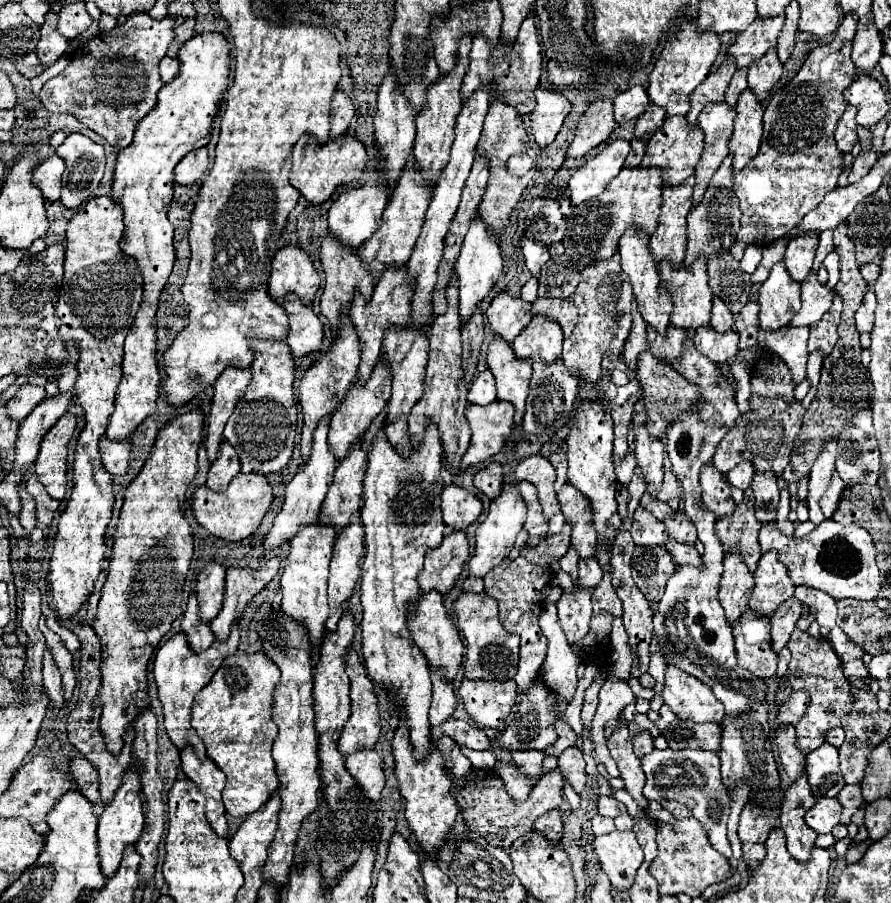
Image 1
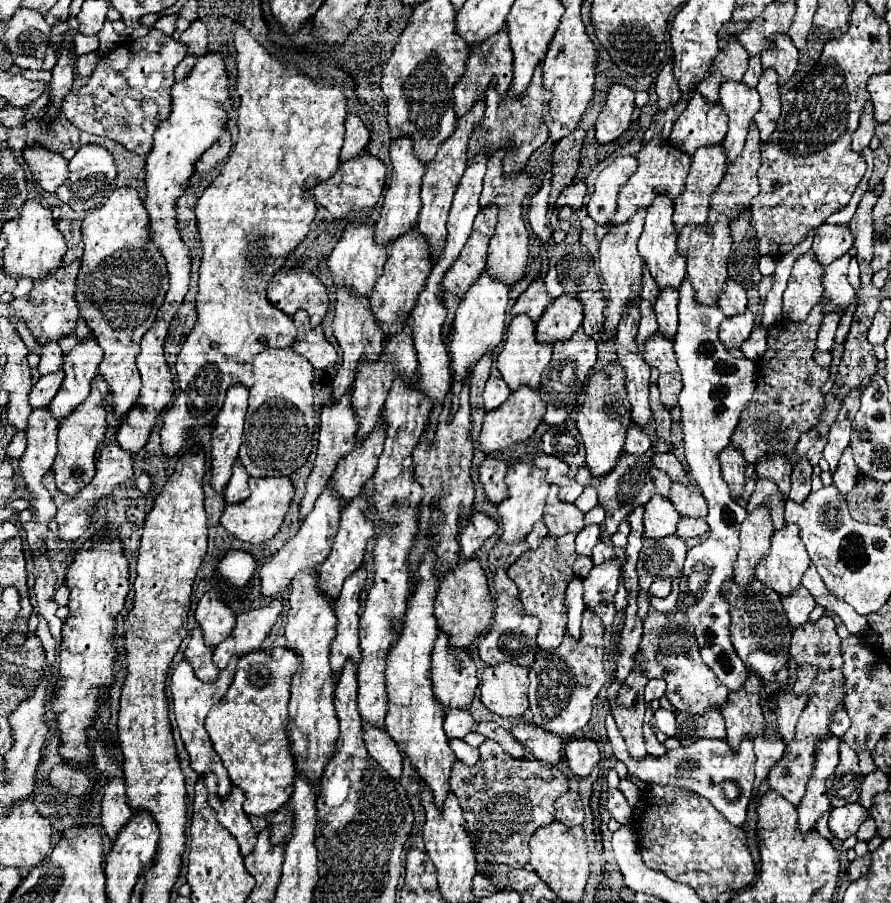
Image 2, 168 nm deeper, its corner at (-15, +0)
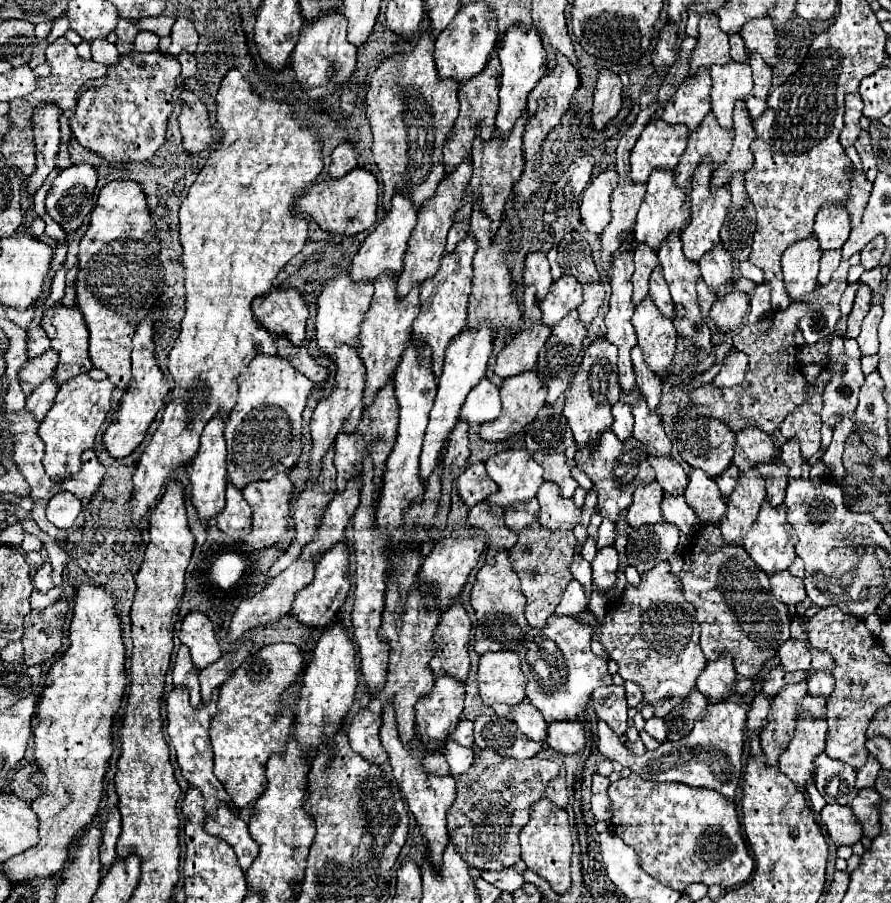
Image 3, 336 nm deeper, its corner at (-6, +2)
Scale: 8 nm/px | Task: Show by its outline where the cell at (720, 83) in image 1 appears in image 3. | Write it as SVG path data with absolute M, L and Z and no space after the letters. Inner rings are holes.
M704 13L698 23L698 39L690 57L690 75L694 75L698 67L726 61L730 61L728 35L718 27L718 17L714 13Z

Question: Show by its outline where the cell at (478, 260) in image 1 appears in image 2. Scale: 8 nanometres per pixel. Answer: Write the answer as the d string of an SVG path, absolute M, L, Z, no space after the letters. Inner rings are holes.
M483 269L479 279L471 283L469 291L459 303L455 325L453 325L455 331L451 335L451 369L453 369L453 377L457 377L453 379L453 409L459 407L459 391L461 391L463 379L471 373L473 365L481 359L481 355L487 351L495 351L495 347L503 339L507 301L509 301L507 283L493 277L487 269Z

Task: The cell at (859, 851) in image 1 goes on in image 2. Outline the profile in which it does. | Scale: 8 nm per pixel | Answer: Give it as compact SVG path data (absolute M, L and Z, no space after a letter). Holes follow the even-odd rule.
M867 853L867 855L863 855L863 857L857 857L855 861L851 861L851 865L849 865L849 879L851 881L855 881L857 877L863 877L865 873L867 873L867 869L869 869L869 865L871 865L871 853Z

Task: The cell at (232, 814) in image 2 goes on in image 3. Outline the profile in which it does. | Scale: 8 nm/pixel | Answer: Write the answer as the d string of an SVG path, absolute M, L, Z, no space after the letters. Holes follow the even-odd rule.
M220 803L216 819L206 819L204 829L206 833L226 841L236 851L240 867L248 871L252 861L258 857L260 849L258 849L258 843L250 837L248 825L238 815L234 815L226 805Z

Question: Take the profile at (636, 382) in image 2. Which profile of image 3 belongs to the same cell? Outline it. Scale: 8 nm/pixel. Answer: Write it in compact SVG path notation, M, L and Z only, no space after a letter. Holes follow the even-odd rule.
M616 251L614 259L610 263L612 271L610 271L610 285L612 285L612 295L610 295L610 311L606 313L606 339L610 343L614 343L618 347L618 379L620 385L626 393L630 393L634 389L634 369L632 369L632 361L630 361L630 349L636 345L636 331L632 327L632 315L634 315L634 303L632 303L632 273L634 273L634 263L632 263L634 255L632 251Z

